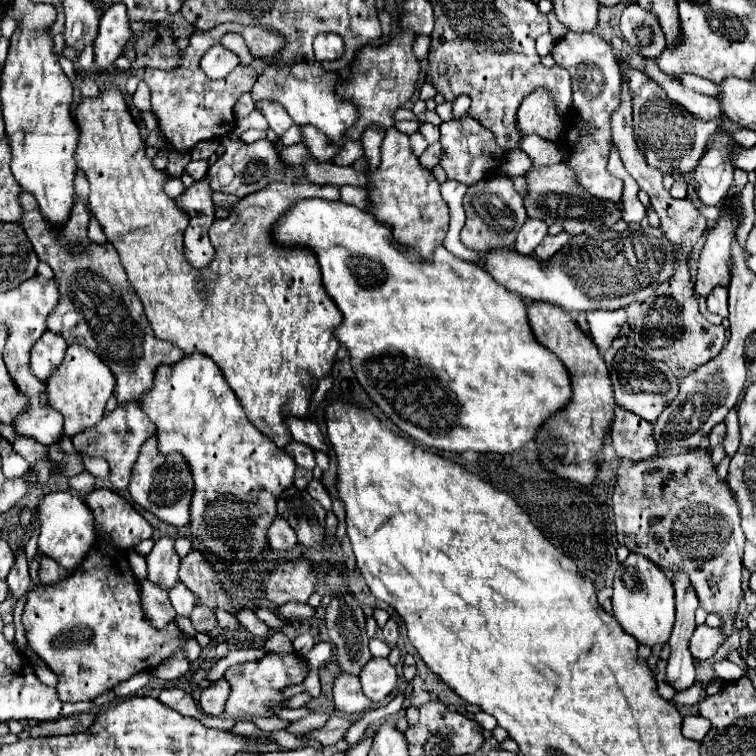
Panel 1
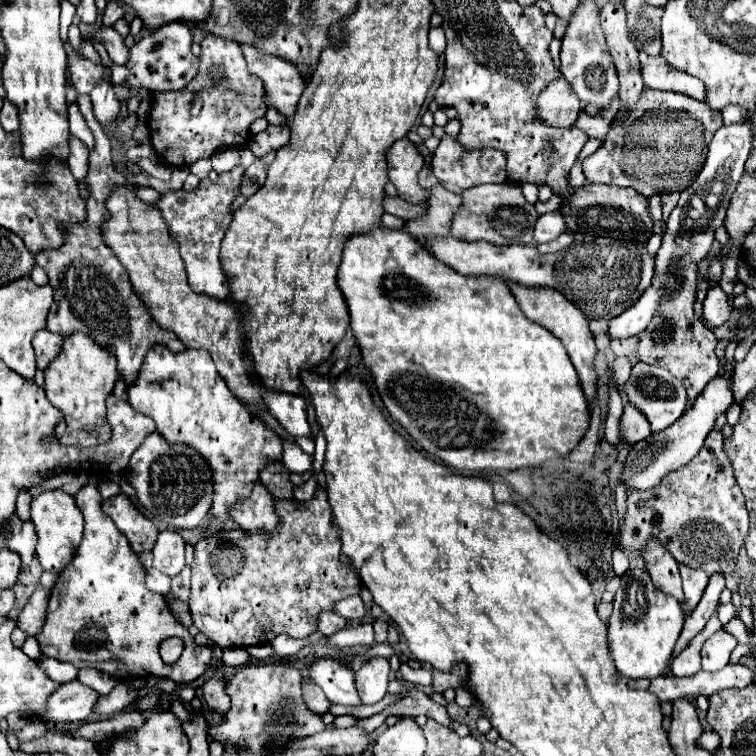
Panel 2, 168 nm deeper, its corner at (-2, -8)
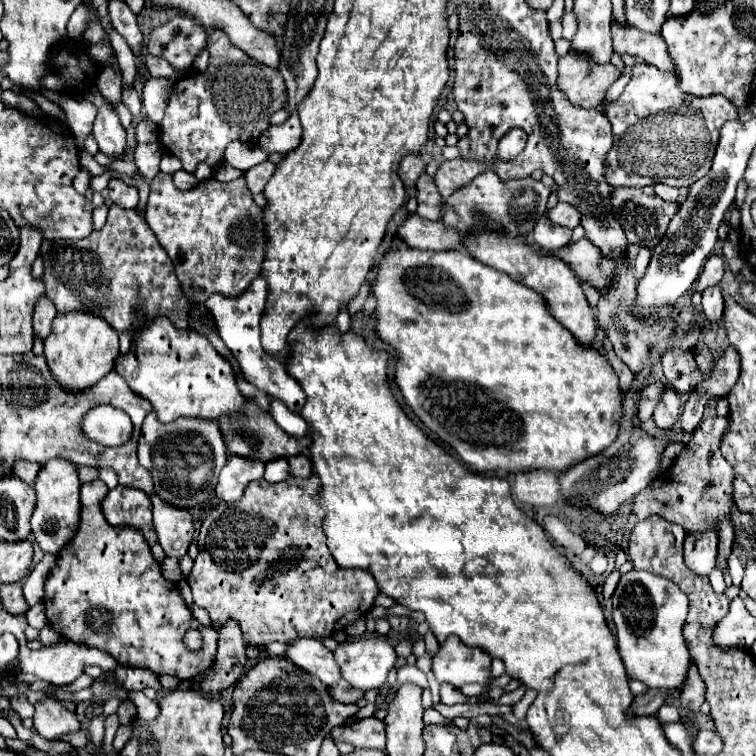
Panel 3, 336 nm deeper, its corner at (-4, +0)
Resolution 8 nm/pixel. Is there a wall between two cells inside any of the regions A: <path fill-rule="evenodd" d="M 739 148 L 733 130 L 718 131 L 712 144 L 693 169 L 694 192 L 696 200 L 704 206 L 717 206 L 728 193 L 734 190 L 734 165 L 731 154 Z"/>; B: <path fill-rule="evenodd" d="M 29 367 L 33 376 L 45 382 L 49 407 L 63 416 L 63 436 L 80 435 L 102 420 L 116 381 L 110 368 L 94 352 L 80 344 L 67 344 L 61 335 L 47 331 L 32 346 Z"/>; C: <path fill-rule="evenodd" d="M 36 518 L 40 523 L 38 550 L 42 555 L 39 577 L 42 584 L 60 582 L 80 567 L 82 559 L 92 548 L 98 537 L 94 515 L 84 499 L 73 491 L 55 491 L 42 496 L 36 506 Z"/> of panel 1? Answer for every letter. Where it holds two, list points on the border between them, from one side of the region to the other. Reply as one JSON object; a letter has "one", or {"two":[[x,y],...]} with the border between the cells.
{"A":"one","B":{"two":[[69,344],[65,349],[61,362],[47,377],[45,383]]},"C":{"two":[[42,557],[46,555],[51,557],[69,572]]}}

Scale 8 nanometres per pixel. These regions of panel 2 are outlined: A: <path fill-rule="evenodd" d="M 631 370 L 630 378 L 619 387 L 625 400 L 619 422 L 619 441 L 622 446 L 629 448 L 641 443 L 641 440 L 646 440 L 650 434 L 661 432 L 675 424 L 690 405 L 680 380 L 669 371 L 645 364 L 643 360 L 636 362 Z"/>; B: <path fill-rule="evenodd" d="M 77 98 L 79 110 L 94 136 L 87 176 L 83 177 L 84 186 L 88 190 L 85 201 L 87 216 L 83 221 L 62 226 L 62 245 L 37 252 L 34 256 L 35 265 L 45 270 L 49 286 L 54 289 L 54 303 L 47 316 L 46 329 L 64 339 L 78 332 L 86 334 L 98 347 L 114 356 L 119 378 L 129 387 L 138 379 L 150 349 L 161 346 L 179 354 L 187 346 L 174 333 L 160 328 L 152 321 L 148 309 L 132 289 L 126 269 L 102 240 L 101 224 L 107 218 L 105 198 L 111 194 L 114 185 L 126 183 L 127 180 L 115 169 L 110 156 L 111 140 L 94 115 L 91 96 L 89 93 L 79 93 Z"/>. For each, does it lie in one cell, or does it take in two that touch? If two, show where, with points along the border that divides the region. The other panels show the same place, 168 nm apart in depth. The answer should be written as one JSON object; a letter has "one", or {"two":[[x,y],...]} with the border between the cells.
{"A":{"two":[[625,402],[633,405],[645,417],[652,433]]},"B":"one"}

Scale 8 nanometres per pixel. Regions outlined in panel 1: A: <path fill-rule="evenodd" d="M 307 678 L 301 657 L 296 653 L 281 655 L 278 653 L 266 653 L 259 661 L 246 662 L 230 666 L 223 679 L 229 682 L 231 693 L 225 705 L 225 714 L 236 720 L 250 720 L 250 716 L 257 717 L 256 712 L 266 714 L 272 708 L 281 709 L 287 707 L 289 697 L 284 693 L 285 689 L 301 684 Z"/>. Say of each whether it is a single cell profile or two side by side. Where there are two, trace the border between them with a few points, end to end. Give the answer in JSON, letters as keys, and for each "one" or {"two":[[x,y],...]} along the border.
{"A":"one"}

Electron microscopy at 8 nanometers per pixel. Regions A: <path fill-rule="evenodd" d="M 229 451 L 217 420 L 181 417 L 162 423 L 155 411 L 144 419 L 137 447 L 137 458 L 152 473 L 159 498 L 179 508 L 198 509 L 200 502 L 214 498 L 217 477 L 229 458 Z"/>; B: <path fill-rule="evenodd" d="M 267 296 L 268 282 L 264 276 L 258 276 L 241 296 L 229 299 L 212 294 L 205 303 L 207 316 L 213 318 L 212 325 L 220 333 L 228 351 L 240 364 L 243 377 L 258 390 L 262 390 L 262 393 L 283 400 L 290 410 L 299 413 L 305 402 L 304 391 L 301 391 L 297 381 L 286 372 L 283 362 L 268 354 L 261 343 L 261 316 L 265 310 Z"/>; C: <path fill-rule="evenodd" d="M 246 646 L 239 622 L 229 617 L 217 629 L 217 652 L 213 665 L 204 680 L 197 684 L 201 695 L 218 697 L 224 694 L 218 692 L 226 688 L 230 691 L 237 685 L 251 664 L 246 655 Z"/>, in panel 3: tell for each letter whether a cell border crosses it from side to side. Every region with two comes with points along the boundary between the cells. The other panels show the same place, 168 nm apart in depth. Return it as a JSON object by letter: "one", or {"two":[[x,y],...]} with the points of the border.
{"A":"one","B":"one","C":"one"}

